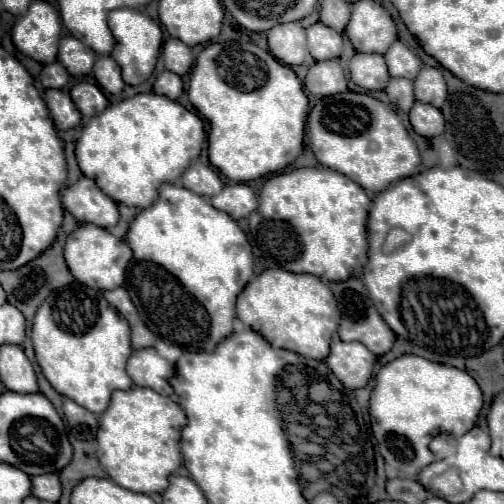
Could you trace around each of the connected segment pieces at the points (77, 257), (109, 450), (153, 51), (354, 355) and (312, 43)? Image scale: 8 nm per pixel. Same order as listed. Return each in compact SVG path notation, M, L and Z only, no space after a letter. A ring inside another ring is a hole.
M81 224L77 230L73 230L67 236L63 252L65 252L65 262L71 274L75 276L75 280L89 288L97 288L97 290L113 290L121 286L125 280L127 262L133 256L131 248L127 246L123 238L117 238L109 234L105 228L99 228L93 224Z
M133 386L125 392L115 390L109 408L101 414L96 454L111 480L119 486L143 494L161 494L169 484L169 476L181 466L179 438L183 426L185 414L171 398L151 388Z
M119 8L119 10L109 12L109 28L115 38L111 56L113 56L113 60L117 60L117 64L121 64L121 74L123 74L125 84L137 86L137 84L145 82L157 64L157 56L159 56L161 42L163 42L163 32L161 32L159 24L155 24L141 10Z
M337 338L331 342L331 354L325 362L345 388L357 390L367 386L375 360L375 354L371 354L361 342L343 342Z
M317 22L307 28L307 48L315 60L337 58L343 48L343 38L333 28Z

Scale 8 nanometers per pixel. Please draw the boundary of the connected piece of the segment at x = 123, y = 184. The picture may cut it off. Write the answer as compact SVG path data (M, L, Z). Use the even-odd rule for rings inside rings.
M149 92L149 94L137 94L133 98L125 98L105 108L101 116L93 116L81 130L75 154L81 172L93 178L95 184L101 188L101 192L105 192L111 200L135 208L147 208L149 204L153 204L153 200L157 200L157 192L161 184L167 182L175 184L185 172L185 168L189 168L189 164L199 158L205 138L207 138L205 126L197 114L189 112L175 100Z

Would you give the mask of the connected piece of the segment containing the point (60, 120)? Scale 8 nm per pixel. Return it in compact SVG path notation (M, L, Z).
M47 90L45 104L47 104L51 118L59 130L75 128L81 122L81 112L77 112L67 90Z

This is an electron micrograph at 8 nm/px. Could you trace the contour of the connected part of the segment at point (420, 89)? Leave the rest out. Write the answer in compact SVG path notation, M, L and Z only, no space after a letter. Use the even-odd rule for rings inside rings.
M423 66L421 72L415 78L415 98L425 104L433 104L435 108L441 108L447 100L447 84L441 74L441 70Z

